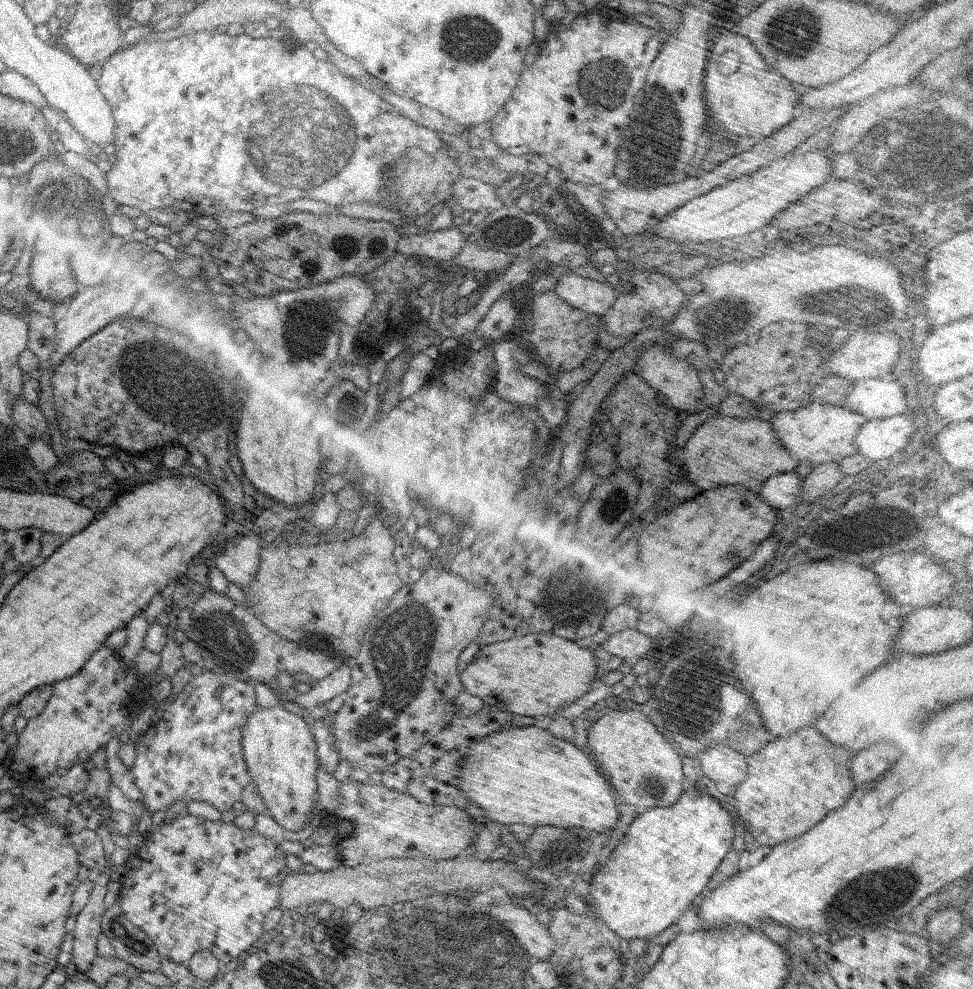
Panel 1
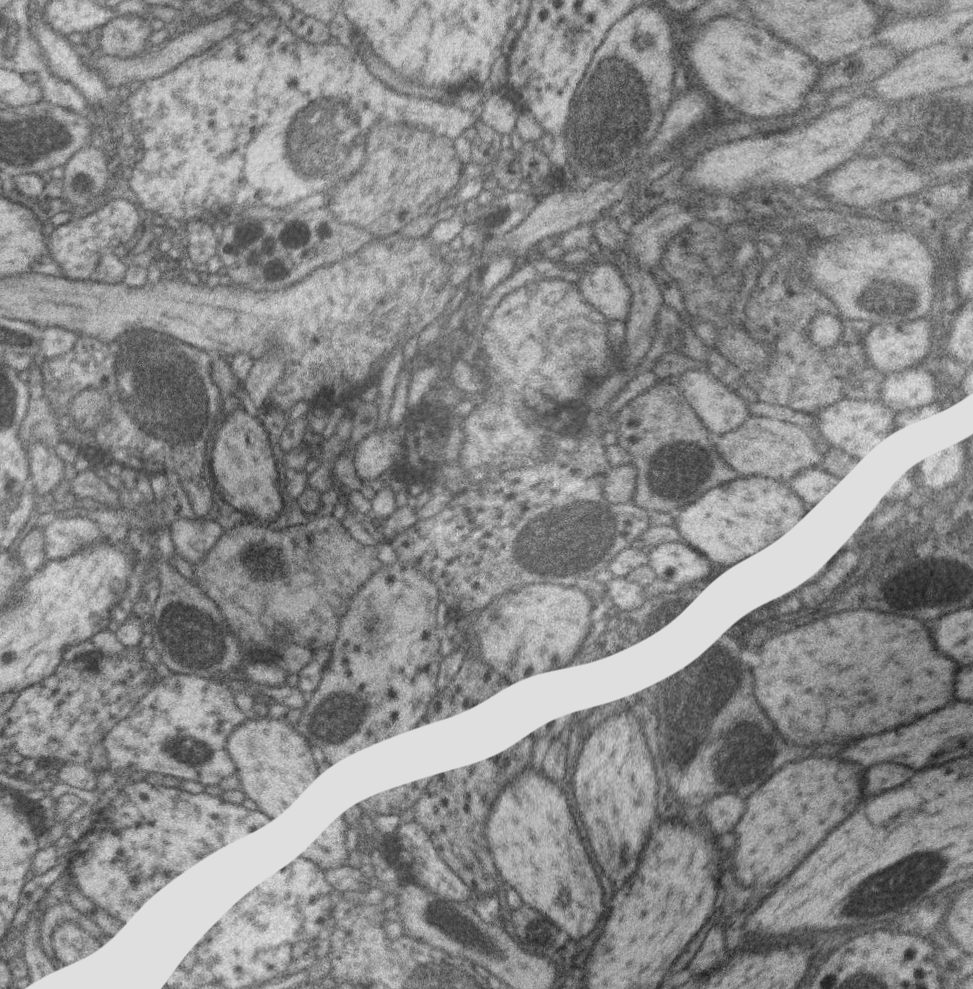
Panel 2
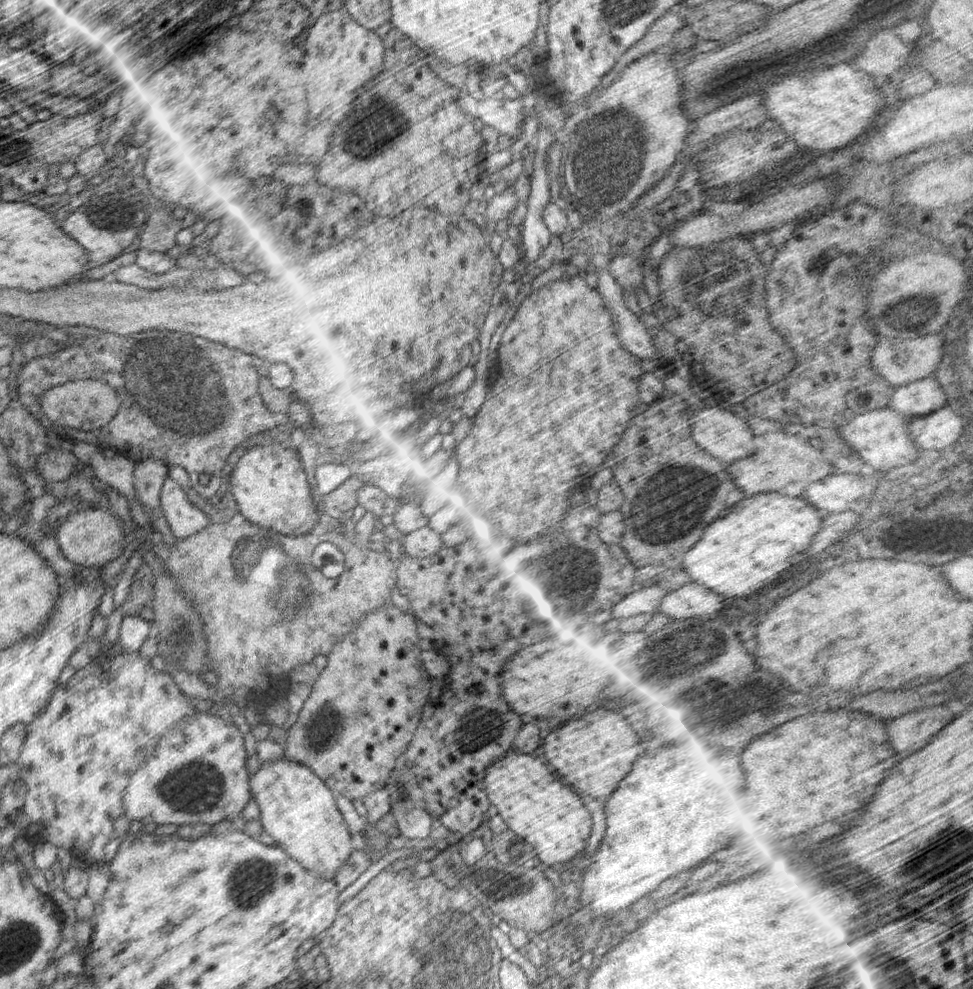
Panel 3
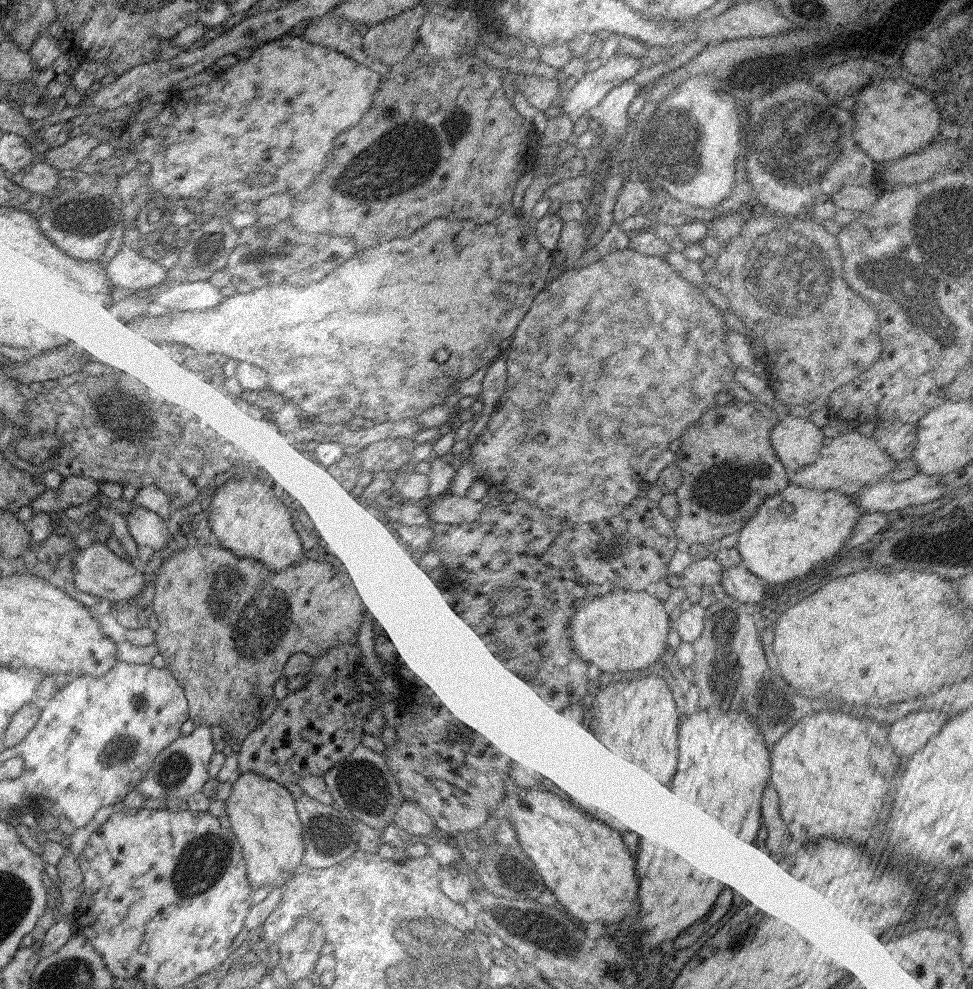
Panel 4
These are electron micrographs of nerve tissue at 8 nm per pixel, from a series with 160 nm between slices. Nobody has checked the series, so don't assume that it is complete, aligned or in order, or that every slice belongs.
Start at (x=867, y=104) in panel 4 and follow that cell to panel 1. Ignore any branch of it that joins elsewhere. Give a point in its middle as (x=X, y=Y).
(x=753, y=102)

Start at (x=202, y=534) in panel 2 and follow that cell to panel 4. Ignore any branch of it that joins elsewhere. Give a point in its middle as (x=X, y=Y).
(x=145, y=528)

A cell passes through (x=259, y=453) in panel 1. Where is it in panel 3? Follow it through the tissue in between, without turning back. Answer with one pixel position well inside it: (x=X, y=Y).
(x=269, y=484)

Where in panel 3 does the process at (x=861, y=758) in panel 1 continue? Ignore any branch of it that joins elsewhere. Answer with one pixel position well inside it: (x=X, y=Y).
(x=908, y=733)

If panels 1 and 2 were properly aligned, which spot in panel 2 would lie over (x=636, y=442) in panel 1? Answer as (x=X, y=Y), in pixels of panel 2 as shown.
(x=645, y=429)

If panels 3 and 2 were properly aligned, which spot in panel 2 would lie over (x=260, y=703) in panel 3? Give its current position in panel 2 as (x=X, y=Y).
(x=264, y=689)

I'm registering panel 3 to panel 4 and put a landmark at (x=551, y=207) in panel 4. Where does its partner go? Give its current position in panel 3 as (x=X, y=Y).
(x=505, y=220)

